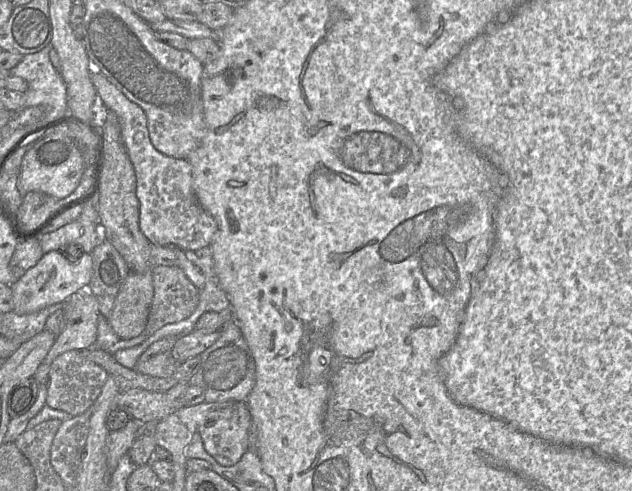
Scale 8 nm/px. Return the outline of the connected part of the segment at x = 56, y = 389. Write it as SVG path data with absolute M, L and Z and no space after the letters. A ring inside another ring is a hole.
M69 350L51 364L46 405L67 412L73 417L84 413L98 398L109 374L100 365L88 360L82 350Z

